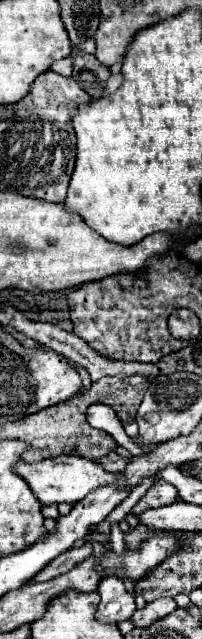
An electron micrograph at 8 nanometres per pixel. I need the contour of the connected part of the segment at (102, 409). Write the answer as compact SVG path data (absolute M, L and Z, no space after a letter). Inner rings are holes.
M92 404L88 408L86 416L88 416L88 424L92 424L92 428L108 432L116 440L116 444L130 450L132 456L142 456L146 452L140 444L136 444L132 438L128 438L128 434L124 432L116 412L112 412L112 408L108 408L106 404Z

